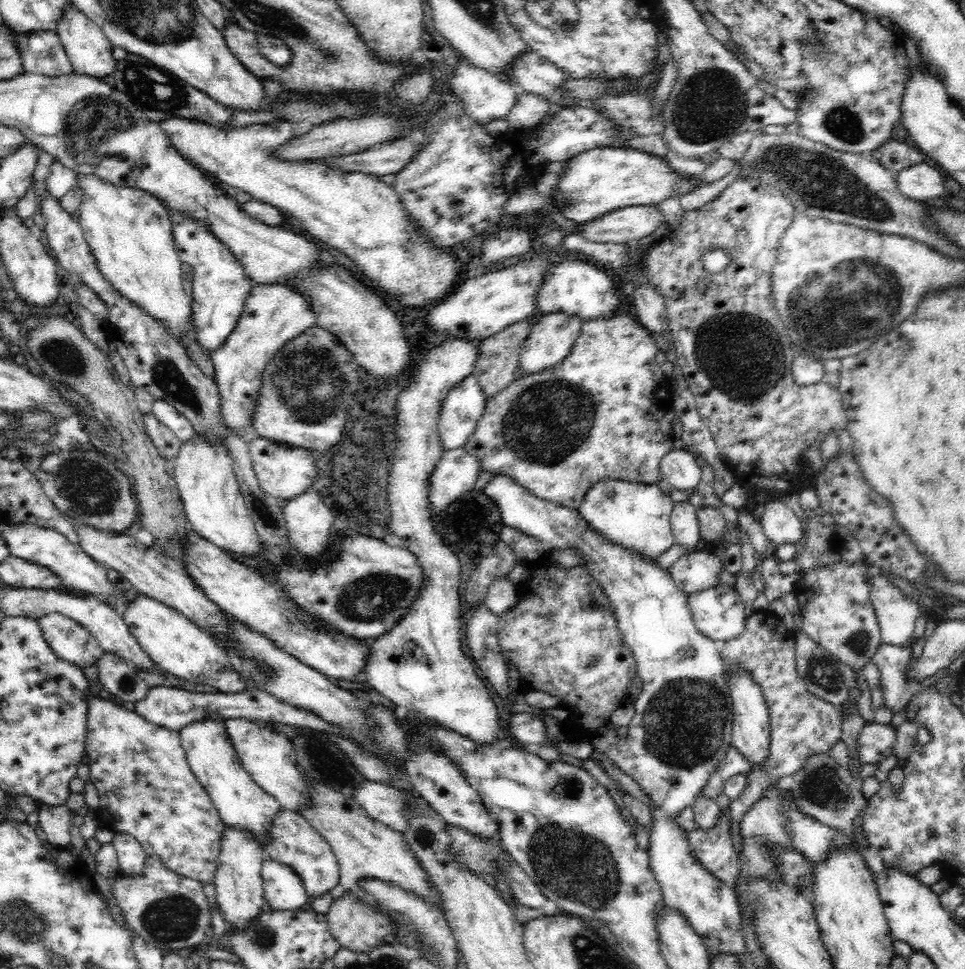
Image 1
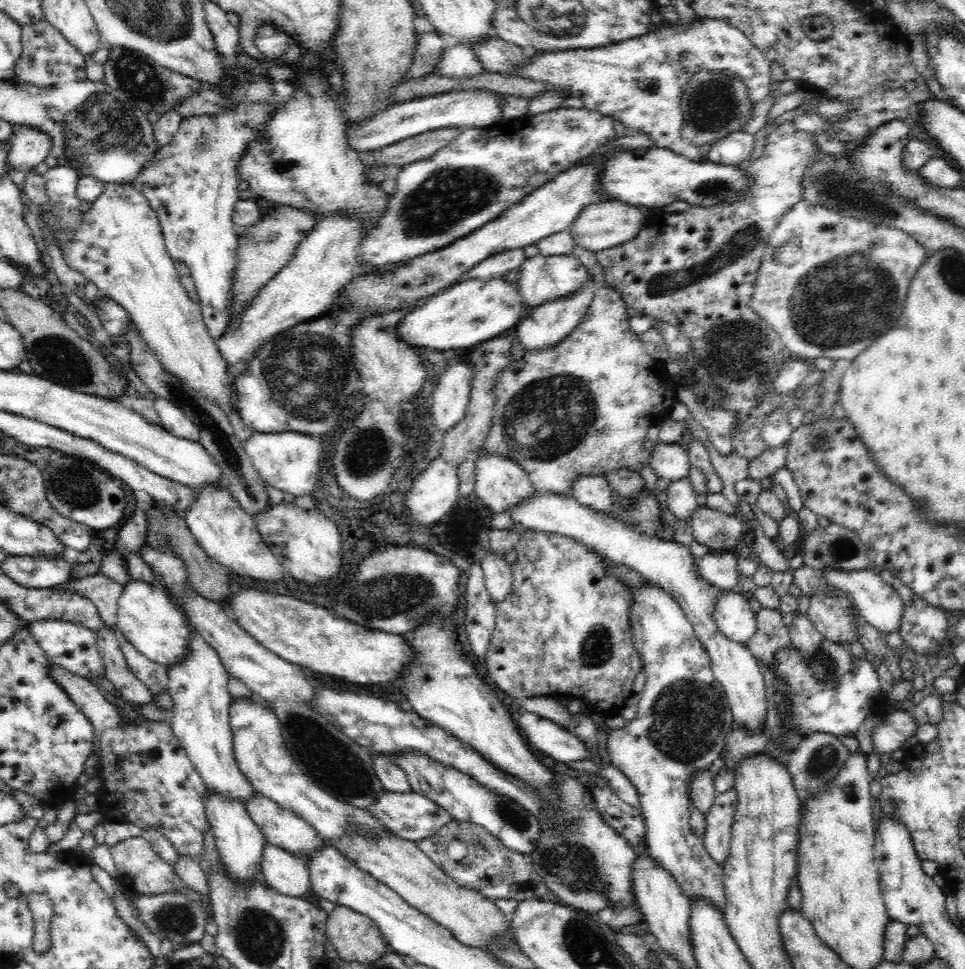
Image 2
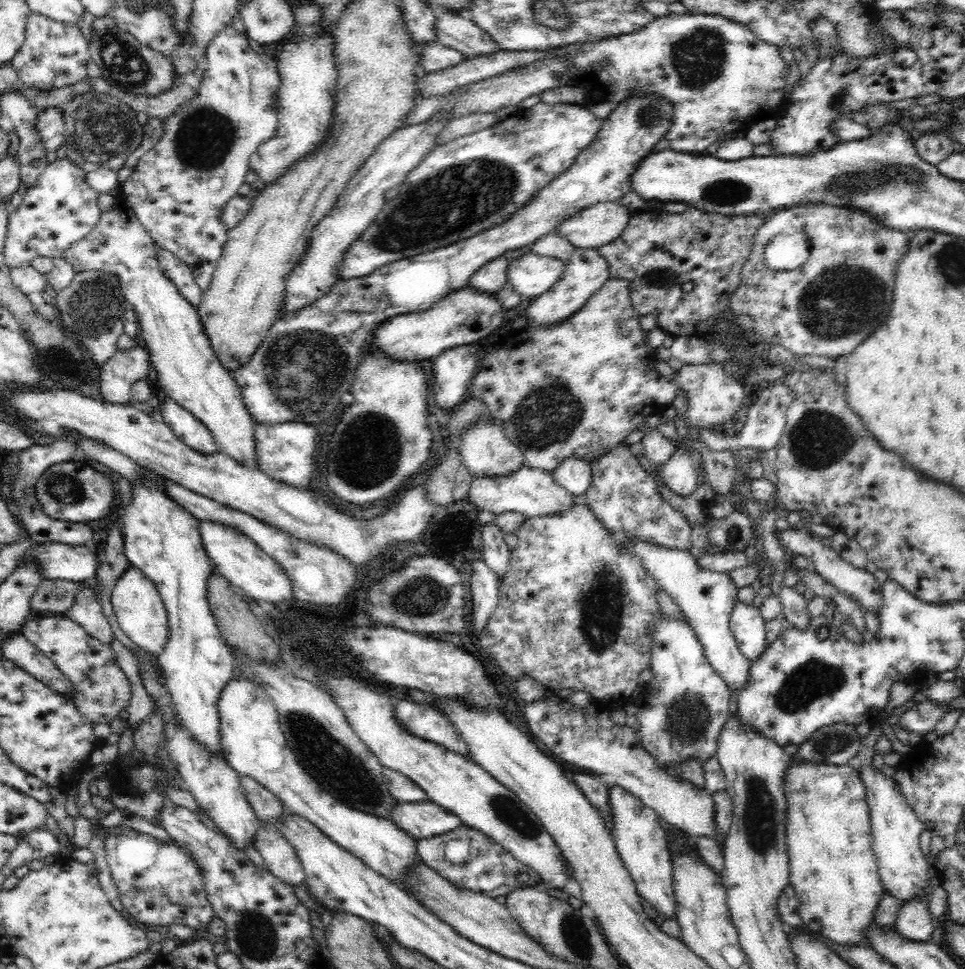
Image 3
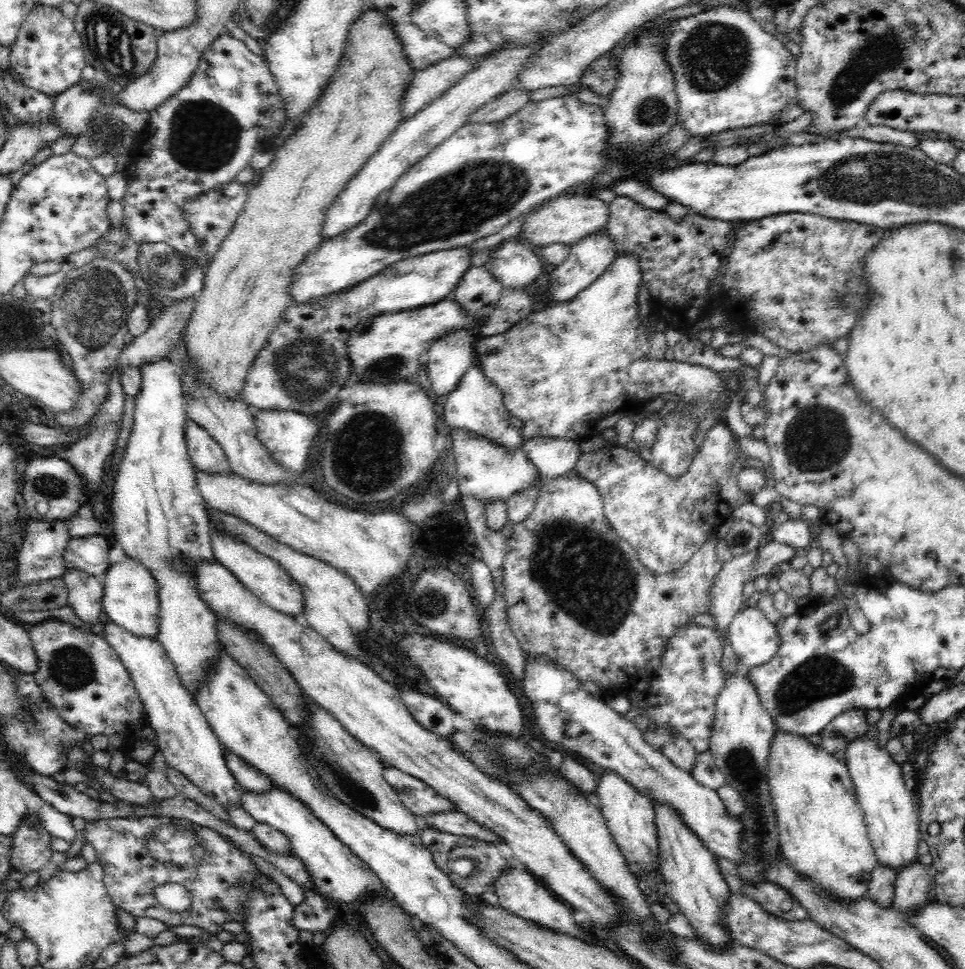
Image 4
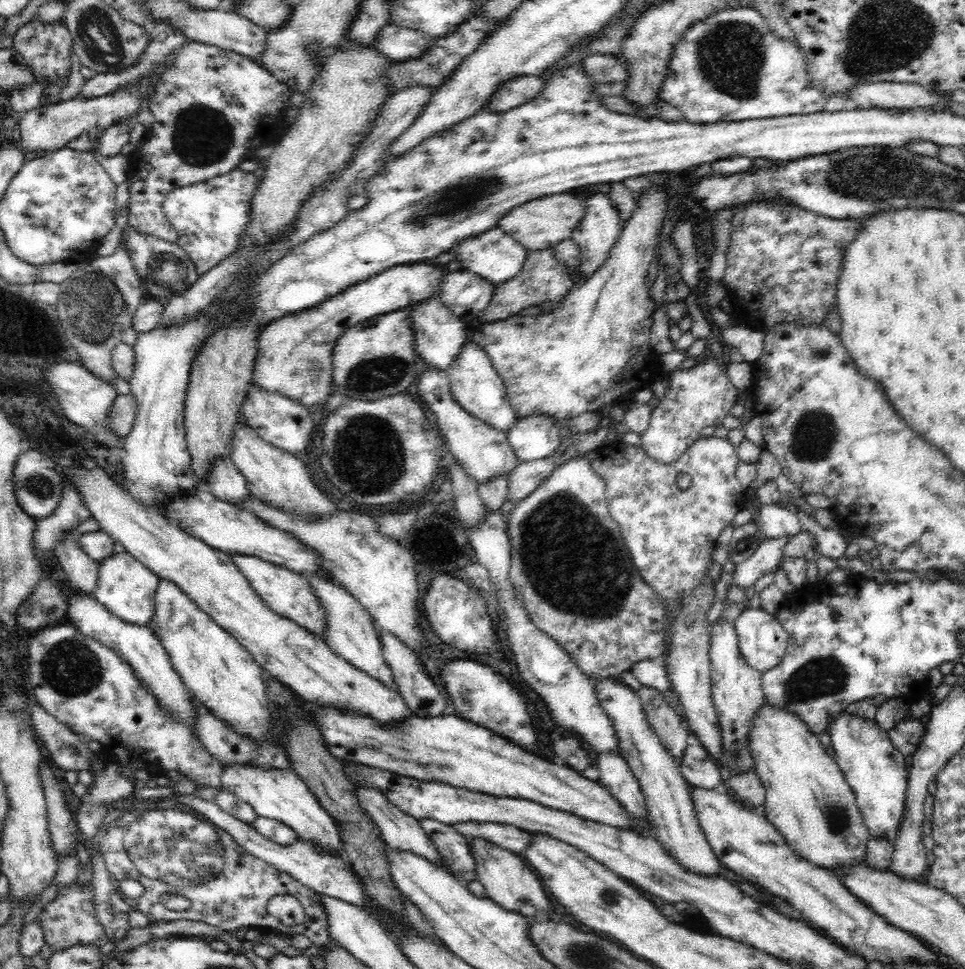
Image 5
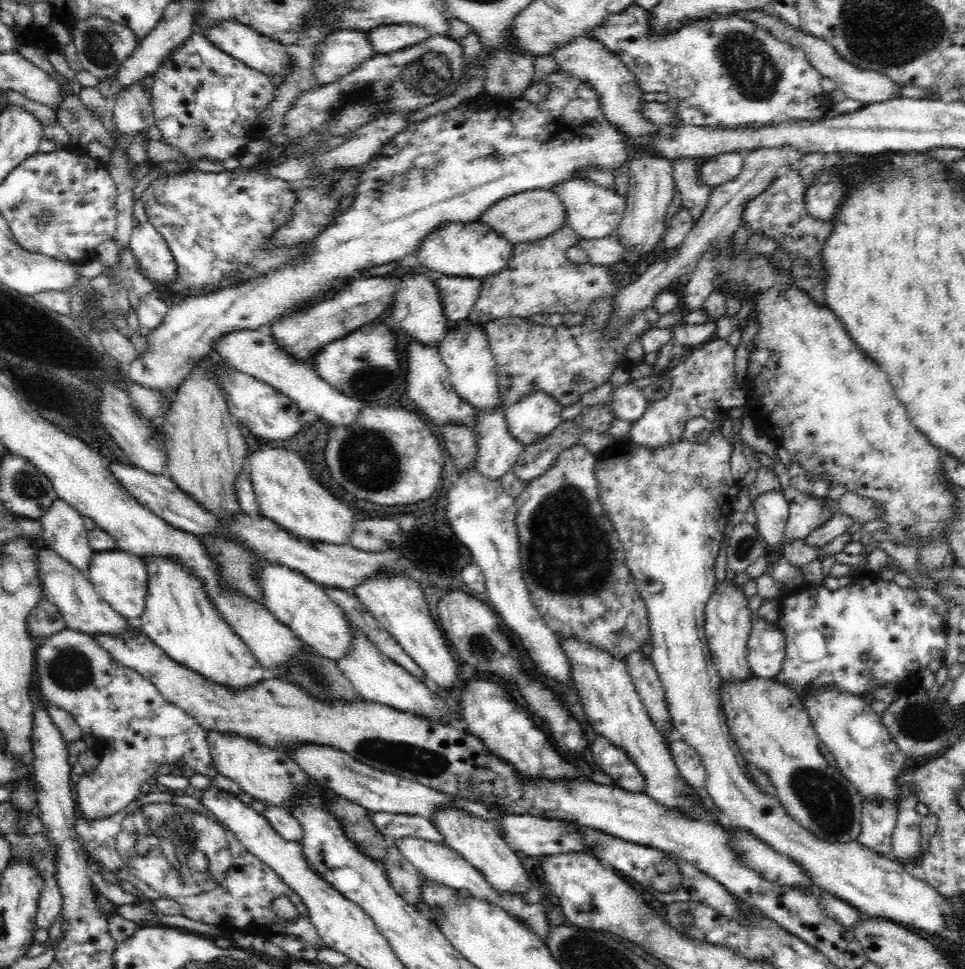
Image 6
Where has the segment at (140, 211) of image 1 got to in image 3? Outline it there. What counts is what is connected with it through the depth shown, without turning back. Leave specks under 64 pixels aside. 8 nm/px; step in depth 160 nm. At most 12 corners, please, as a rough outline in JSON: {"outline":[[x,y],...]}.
{"outline":[[124,204],[63,257],[118,277],[164,395],[258,469],[253,418]]}

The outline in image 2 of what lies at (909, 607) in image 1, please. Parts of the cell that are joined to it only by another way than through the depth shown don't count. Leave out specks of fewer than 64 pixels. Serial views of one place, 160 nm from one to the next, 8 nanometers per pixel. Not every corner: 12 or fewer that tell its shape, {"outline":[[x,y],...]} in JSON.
{"outline":[[867,569],[822,570],[864,620],[897,632],[904,604]]}

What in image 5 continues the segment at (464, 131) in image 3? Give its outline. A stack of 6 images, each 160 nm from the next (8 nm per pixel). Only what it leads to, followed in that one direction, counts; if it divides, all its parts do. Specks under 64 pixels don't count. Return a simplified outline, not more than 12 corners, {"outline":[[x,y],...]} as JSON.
{"outline":[[514,76],[487,107],[502,113],[533,100],[546,79]]}

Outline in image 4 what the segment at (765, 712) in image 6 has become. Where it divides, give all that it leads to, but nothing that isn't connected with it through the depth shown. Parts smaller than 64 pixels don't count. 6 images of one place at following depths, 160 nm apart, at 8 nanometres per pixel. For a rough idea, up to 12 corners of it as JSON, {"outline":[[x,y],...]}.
{"outline":[[777,728],[783,857],[842,902],[879,863],[846,765]]}

